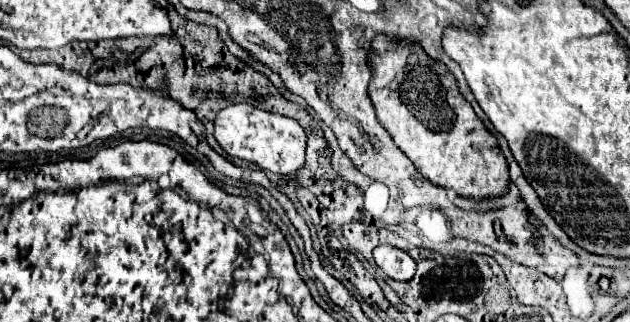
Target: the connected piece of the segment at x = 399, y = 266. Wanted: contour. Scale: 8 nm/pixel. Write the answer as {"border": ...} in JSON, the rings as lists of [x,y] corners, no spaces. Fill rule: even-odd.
{"border":[[[379,245],[373,249],[375,263],[383,269],[383,273],[397,281],[409,281],[415,275],[415,261],[393,245]]]}

